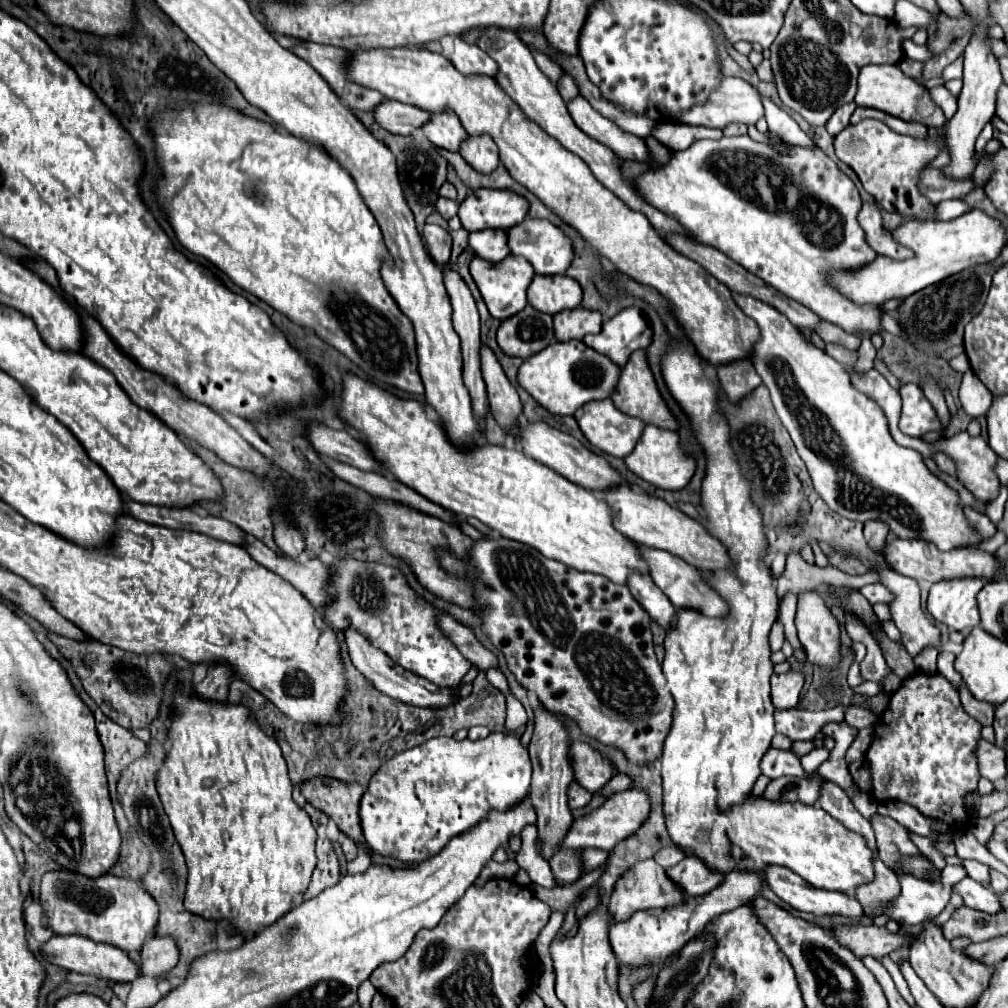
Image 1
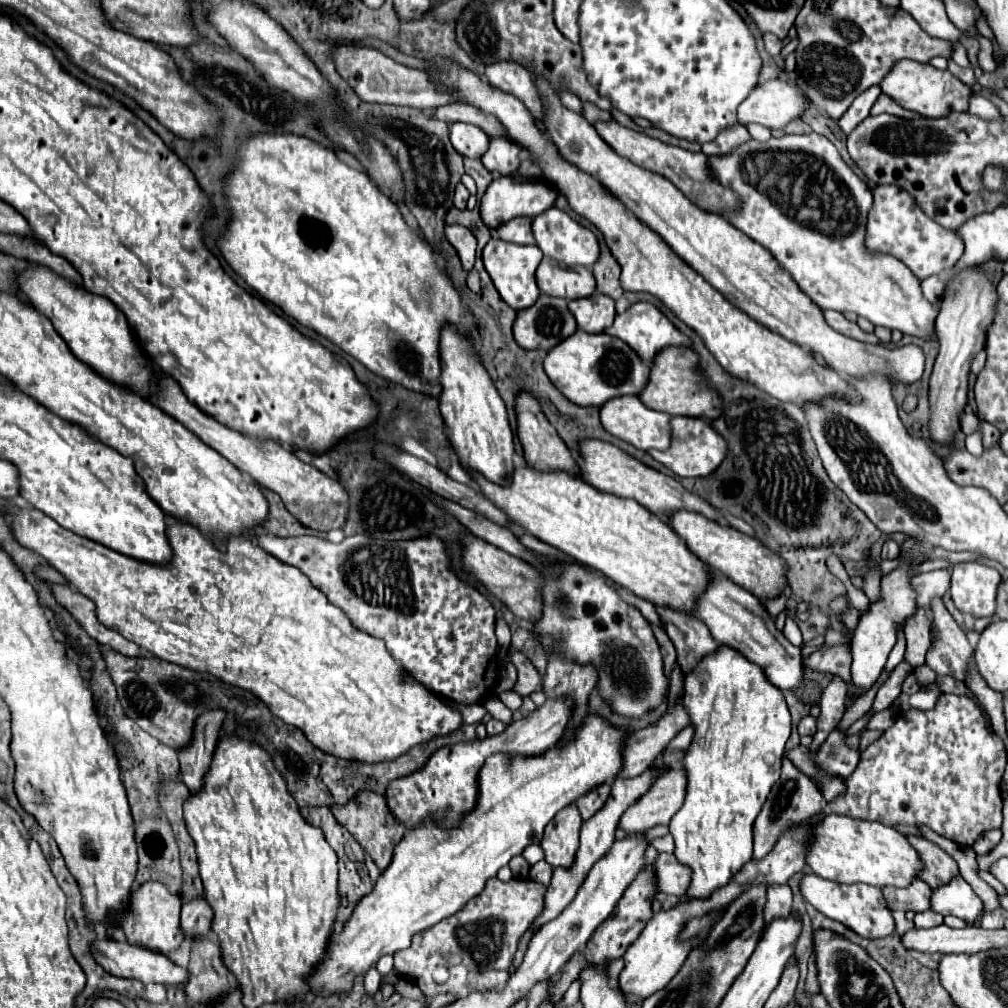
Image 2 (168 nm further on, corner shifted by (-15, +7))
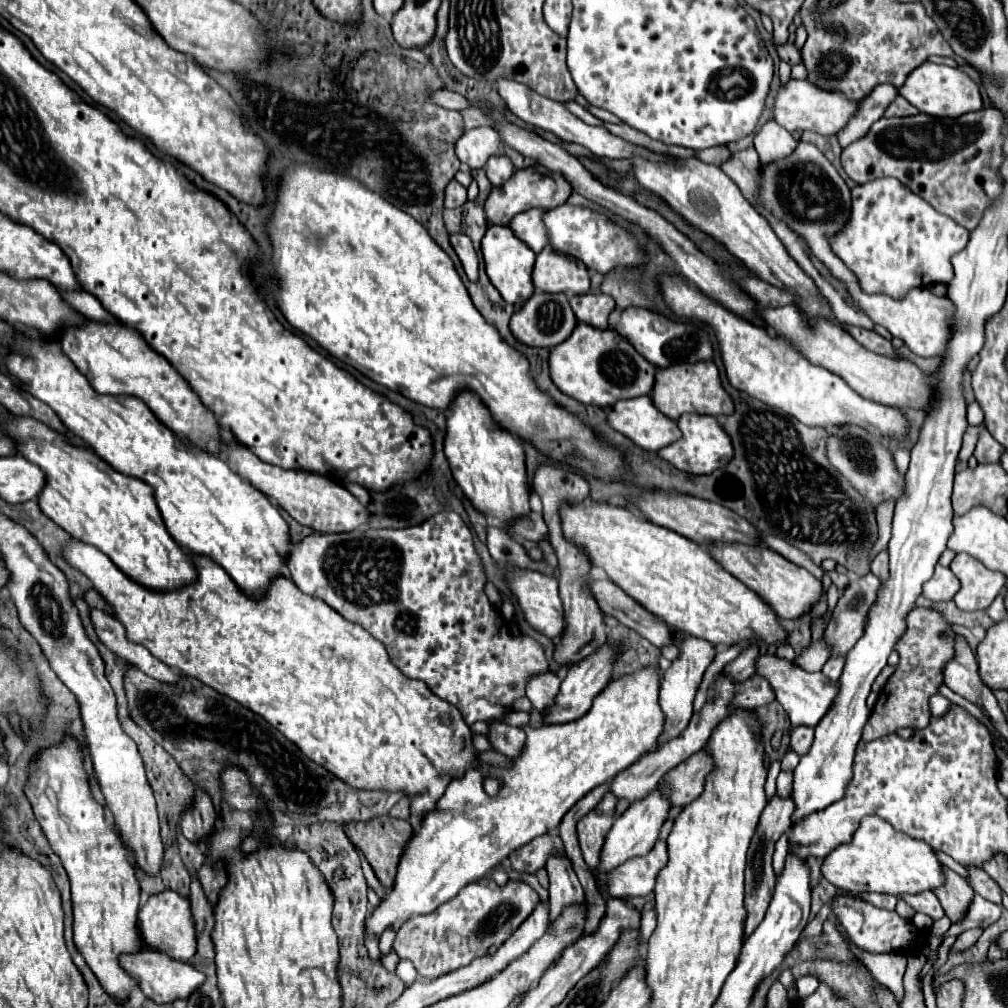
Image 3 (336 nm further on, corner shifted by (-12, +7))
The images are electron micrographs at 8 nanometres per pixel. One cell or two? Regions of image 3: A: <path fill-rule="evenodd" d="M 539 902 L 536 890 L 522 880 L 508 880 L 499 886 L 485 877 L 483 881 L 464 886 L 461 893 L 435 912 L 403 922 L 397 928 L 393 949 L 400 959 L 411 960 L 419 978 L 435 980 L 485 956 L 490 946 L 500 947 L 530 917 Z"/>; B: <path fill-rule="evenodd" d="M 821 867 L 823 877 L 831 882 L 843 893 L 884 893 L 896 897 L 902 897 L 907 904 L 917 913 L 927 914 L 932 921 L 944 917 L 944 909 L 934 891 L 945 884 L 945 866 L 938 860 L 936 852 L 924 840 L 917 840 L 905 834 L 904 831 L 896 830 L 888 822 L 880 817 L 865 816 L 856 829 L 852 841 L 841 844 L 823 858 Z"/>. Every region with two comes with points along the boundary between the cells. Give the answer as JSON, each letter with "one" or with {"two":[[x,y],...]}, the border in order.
{"A":"one","B":{"two":[[933,891],[925,890],[913,894],[905,893],[900,896]]}}

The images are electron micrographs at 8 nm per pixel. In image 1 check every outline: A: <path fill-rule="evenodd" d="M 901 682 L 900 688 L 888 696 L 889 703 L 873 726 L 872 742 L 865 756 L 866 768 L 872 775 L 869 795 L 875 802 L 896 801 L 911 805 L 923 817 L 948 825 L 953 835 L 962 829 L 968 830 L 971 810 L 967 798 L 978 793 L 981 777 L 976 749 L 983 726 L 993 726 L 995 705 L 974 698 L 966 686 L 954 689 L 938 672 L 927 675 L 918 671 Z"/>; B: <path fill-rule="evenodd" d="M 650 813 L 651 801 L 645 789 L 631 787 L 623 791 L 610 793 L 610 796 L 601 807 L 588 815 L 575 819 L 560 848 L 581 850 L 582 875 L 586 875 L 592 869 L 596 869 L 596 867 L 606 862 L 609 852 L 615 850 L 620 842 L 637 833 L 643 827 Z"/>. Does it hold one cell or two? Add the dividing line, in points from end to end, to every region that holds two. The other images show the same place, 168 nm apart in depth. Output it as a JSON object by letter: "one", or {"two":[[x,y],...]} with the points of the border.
{"A":{"two":[[959,690],[958,695],[961,706],[982,726]]},"B":{"two":[[581,850],[588,846],[596,846],[608,852]]}}

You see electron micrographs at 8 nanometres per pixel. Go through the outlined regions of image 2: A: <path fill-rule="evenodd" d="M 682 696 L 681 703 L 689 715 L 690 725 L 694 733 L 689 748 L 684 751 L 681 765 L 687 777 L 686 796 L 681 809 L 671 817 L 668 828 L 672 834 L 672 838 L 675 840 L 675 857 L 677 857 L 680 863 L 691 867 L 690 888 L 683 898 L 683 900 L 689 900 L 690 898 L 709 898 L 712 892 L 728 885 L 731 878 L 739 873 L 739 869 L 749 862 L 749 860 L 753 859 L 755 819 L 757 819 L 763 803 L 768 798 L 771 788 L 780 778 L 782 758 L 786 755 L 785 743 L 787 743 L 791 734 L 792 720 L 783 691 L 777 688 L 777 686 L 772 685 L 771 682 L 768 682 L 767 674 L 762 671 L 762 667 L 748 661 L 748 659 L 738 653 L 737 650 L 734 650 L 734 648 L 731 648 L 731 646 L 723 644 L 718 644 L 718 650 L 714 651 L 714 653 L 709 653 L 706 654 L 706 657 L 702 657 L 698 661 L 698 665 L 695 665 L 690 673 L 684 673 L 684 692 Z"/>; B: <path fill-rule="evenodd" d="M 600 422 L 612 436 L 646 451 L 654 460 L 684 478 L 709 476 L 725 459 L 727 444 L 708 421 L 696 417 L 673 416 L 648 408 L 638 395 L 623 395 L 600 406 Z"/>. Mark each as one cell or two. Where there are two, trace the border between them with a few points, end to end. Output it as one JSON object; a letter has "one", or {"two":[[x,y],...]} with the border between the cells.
{"A":"one","B":{"two":[[671,417],[669,421],[670,442],[666,448],[645,450]]}}

